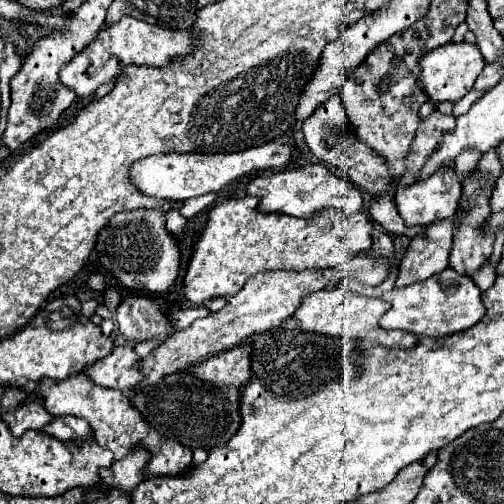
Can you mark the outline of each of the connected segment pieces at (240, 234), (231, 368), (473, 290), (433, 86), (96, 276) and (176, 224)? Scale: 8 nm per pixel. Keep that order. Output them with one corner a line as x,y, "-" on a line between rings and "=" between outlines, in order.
234,197
210,209
208,221
194,241
184,277
184,293
190,303
204,305
216,297
234,297
246,279
272,269
316,271
336,267
372,245
372,219
368,213
346,215
338,209
328,209
312,219
298,219
280,213
260,213
256,205
258,197
=
238,345
192,367
192,373
202,381
208,381
212,385
236,387
242,393
244,385
252,377
250,357
252,357
250,345
=
444,269
436,277
426,281
416,281
414,285
392,289
382,295
384,301
390,303
390,311
380,319
382,329
402,329
414,335
428,337
446,337
450,333
458,333
478,323
486,309
482,303
482,291
474,285
472,279
460,277
452,269
=
462,41
462,43
446,43
446,45
426,53
420,59
420,67
422,67
420,85
428,93
428,97
434,103
440,103
440,101
456,103
472,89
476,77
484,69
484,57
482,57
476,43
466,43
466,41
=
96,271
96,273
92,273
90,277
88,277
88,281
86,281
86,287
88,289
92,289
92,291
98,291
98,293
102,293
104,291
104,287
106,287
106,273
102,273
102,271
=
168,209
164,211
164,219
166,219
166,229
174,235
182,235
184,227
186,227
186,217
182,217
176,209

